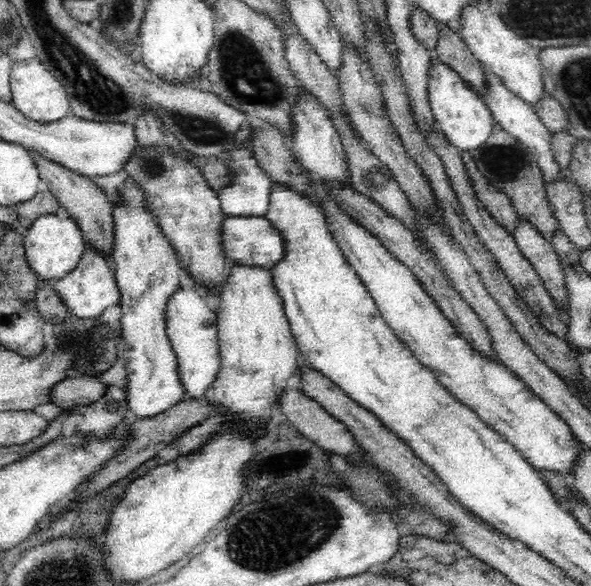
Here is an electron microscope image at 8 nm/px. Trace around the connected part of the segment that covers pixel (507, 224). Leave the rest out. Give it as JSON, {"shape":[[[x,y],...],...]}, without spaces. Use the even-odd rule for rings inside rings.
{"shape":[[[468,150],[461,151],[459,154],[475,190],[475,194],[477,194],[477,200],[484,204],[485,209],[493,216],[494,221],[500,227],[506,229],[509,235],[514,235],[515,227],[517,227],[518,213],[512,206],[508,195],[505,195],[504,191],[493,185],[480,172],[480,169],[477,169],[476,162]]]}

